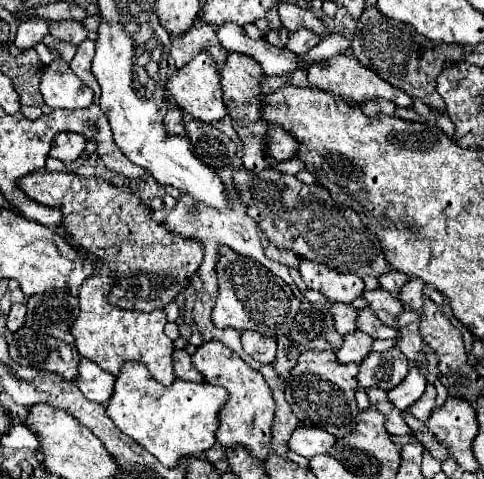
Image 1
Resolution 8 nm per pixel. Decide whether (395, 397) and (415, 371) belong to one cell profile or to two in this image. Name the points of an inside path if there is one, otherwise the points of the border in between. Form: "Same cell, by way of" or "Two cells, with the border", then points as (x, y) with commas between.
Same cell, by way of (410, 387)

